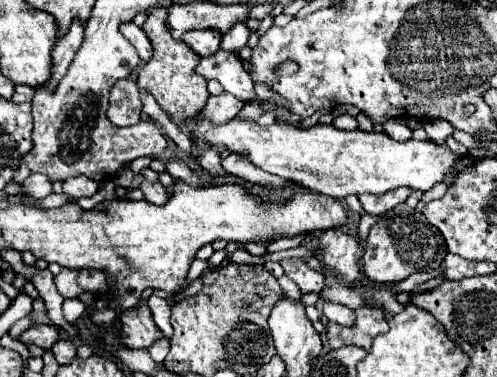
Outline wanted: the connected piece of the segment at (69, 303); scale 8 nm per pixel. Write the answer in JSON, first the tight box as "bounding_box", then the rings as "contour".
{"bounding_box":[63,299,87,323],"contour":[[[65,299],[63,301],[63,315],[69,323],[75,323],[83,315],[85,309],[87,309],[85,303],[81,303],[79,299]]]}

